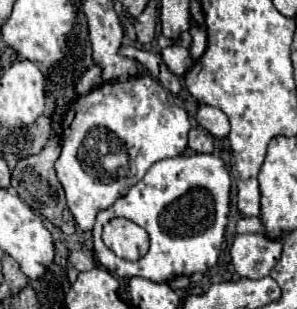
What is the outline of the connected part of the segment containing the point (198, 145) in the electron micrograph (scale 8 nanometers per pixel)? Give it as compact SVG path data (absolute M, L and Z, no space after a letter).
M204 128L190 130L188 148L194 152L212 152L214 150L214 138Z

